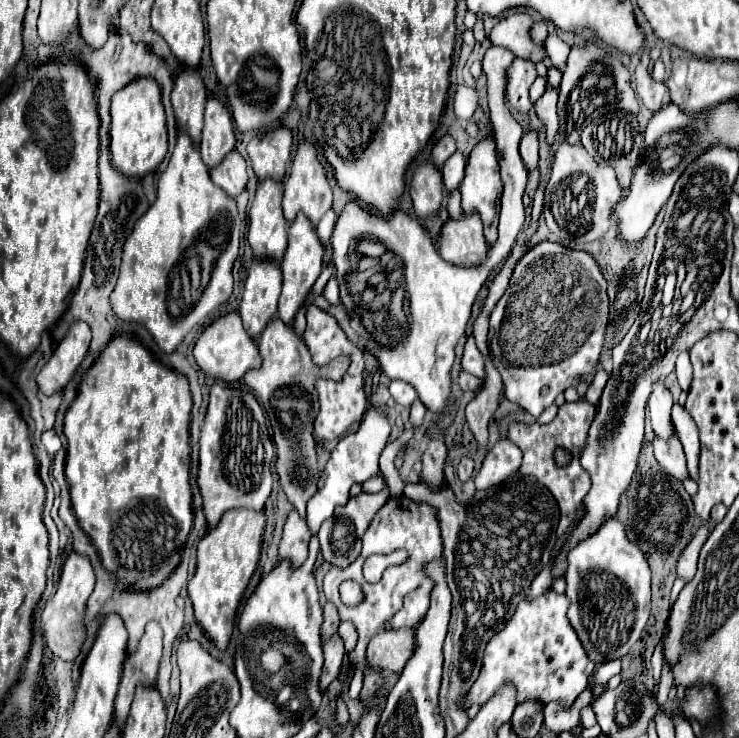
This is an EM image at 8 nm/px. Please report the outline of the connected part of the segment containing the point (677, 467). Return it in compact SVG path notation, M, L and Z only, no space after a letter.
M672 436L668 442L656 438L652 442L652 446L654 446L656 460L660 462L660 466L668 474L672 474L678 480L686 480L690 476L688 468L686 468L686 456L684 456L684 450L682 450L682 444L680 444L678 436Z

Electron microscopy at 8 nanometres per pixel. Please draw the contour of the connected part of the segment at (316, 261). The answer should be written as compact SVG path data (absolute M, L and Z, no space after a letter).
M300 212L296 216L296 220L290 224L288 248L286 248L284 260L280 264L282 274L284 274L284 286L282 286L282 294L280 294L280 300L278 300L278 318L284 324L292 324L294 322L296 312L304 304L304 298L308 296L308 292L312 290L314 282L318 280L318 276L322 272L322 262L324 262L324 246L320 244L312 222L306 216L302 216L302 212Z

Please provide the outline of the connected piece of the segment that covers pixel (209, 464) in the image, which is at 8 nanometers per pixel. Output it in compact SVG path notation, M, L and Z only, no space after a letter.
M214 384L210 390L210 404L200 434L200 472L198 486L204 498L204 514L210 528L218 526L218 520L226 510L248 506L252 510L264 510L264 504L272 492L272 462L274 446L266 428L264 412L252 392L240 388L226 388Z

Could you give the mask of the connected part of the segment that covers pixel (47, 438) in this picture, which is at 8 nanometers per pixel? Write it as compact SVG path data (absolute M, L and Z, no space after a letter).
M46 430L42 434L42 444L44 444L44 448L46 448L46 452L50 456L54 456L60 450L60 446L62 446L62 442L60 442L60 438L58 438L58 434L54 430Z

